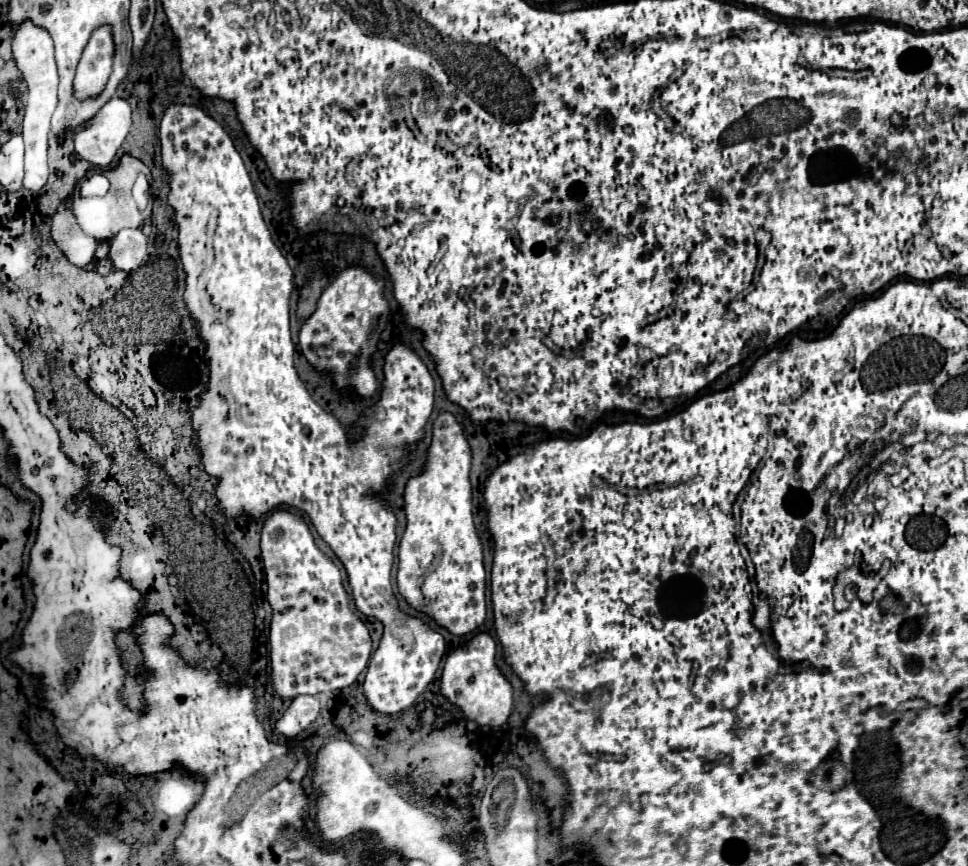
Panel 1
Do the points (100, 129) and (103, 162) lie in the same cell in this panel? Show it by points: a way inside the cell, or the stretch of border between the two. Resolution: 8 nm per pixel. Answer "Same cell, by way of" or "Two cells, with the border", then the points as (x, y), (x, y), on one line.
Same cell, by way of (102, 146)

